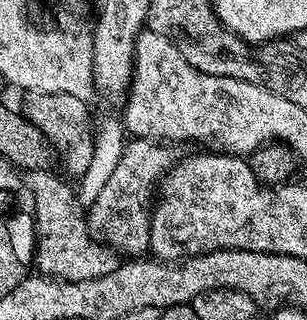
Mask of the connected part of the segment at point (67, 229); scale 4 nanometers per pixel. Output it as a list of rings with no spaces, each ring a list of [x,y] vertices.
[[[49,169],[36,170],[28,177],[28,184],[34,191],[37,272],[60,281],[87,281],[116,271],[119,254],[91,233],[83,210],[76,204],[71,182],[61,181],[55,173]]]

